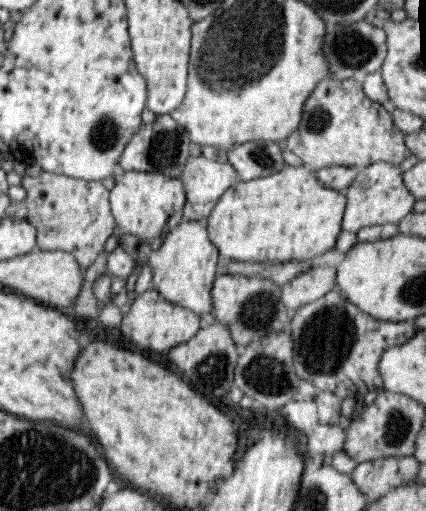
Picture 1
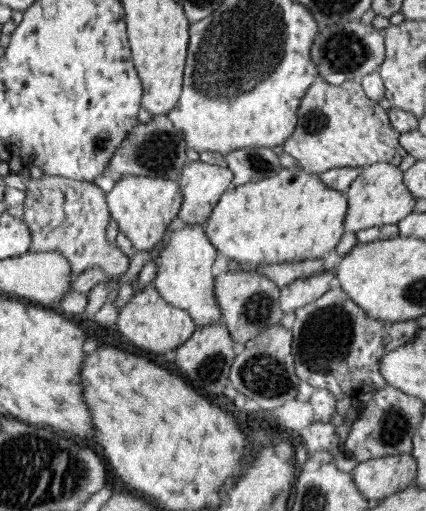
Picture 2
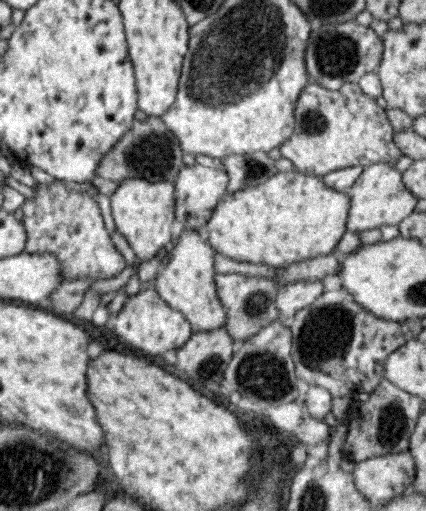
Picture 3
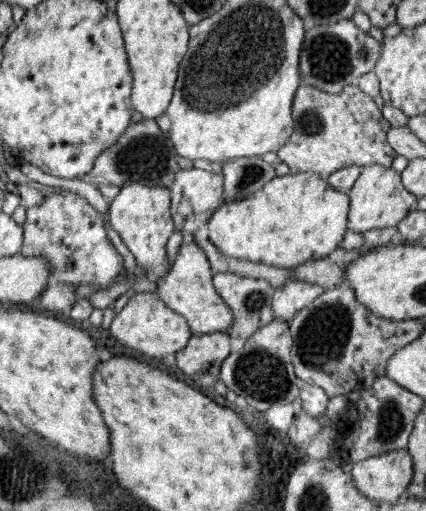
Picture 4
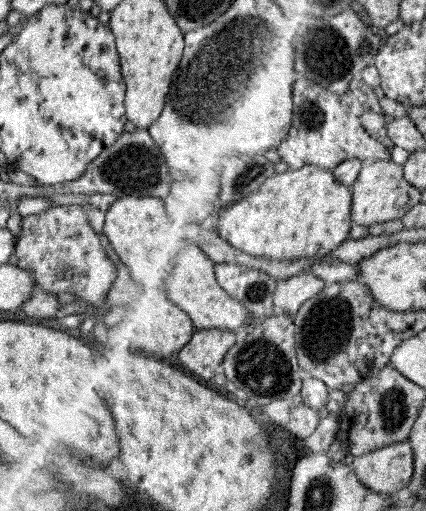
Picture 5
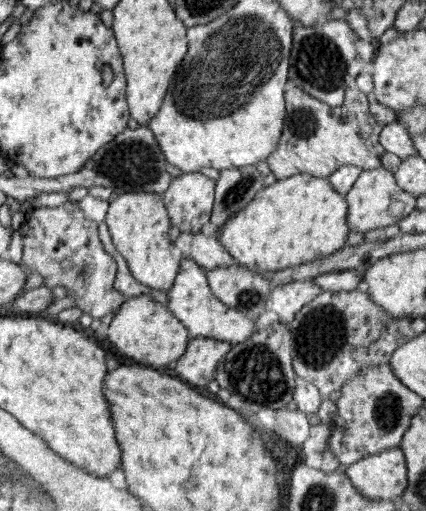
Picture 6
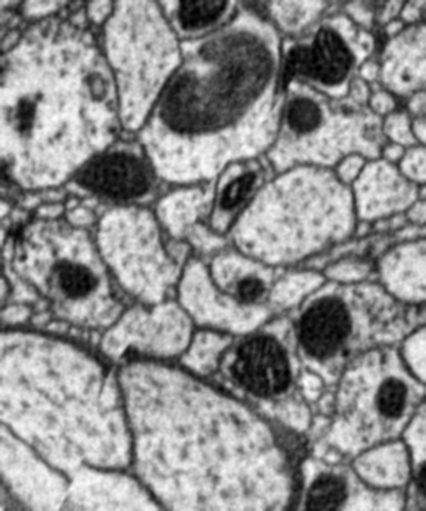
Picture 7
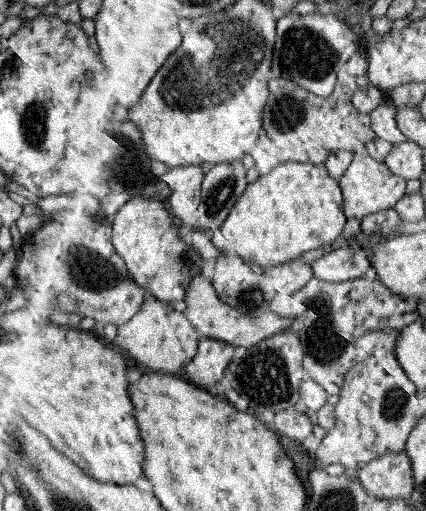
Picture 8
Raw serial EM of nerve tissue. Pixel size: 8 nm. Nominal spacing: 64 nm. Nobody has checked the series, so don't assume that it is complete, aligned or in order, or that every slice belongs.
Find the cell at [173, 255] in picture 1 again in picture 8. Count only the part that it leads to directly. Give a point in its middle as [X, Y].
[213, 319]

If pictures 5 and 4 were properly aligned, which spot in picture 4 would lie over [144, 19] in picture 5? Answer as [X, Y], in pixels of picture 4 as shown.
[148, 12]

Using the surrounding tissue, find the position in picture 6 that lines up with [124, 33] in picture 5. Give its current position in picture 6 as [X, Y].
[128, 26]

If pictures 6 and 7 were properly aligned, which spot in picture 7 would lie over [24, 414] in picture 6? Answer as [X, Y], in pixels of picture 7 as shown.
[18, 424]

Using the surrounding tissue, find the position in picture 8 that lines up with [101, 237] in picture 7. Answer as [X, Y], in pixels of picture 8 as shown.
[118, 227]

